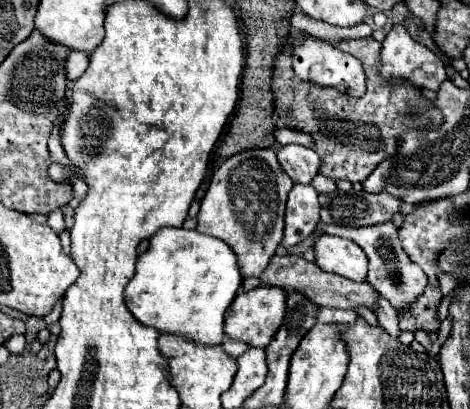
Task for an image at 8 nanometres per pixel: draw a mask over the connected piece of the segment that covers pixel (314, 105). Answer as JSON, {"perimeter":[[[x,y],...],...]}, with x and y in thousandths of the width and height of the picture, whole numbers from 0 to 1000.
{"perimeter":[[[796,90],[762,100],[723,100],[711,115],[749,130],[762,144],[774,144],[774,174],[783,193],[783,222],[774,237],[728,232],[715,218],[677,213],[668,203],[643,203],[626,193],[617,125],[600,125],[587,144],[579,218],[587,227],[587,276],[591,286],[626,315],[651,320],[668,335],[668,369],[681,374],[685,403],[681,423],[723,443],[740,438],[745,447],[770,447],[804,399],[830,389],[847,374],[851,330],[868,315],[932,315],[945,301],[936,267],[898,237],[889,213],[864,198],[821,198],[809,183],[809,105]]]}

